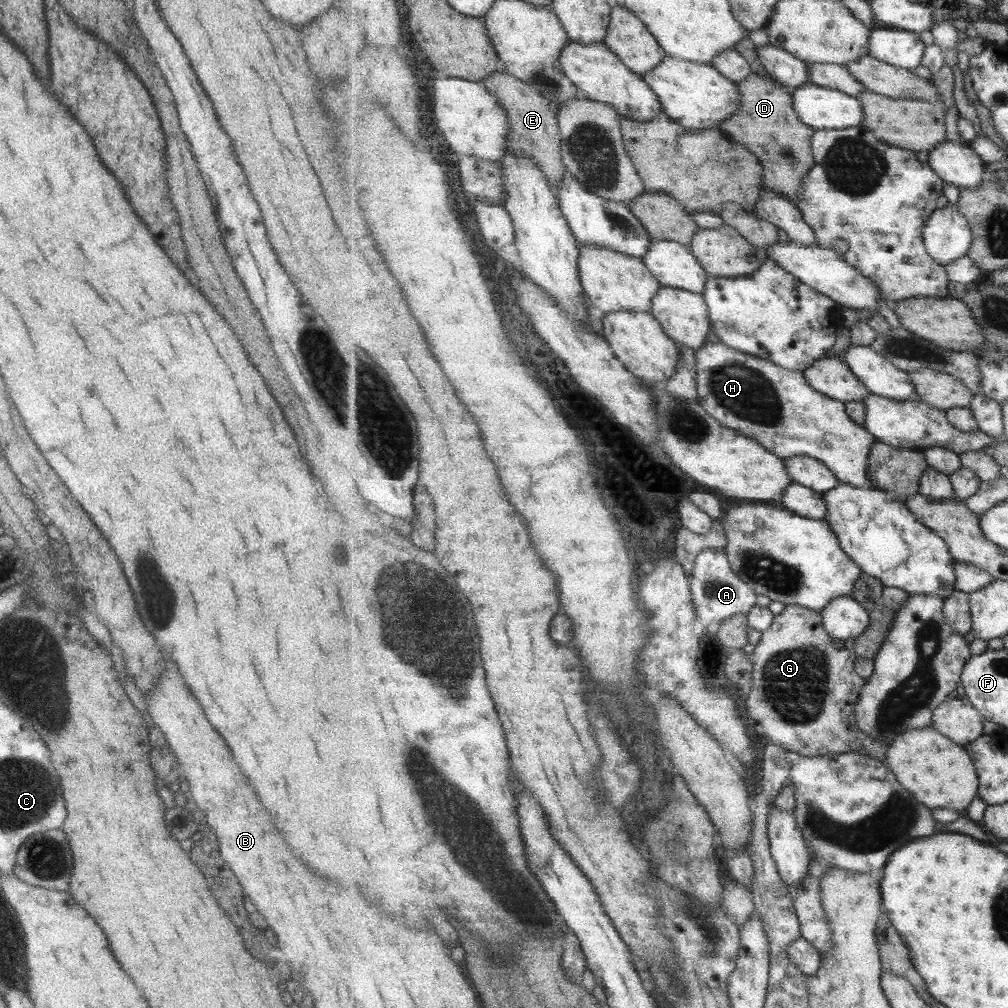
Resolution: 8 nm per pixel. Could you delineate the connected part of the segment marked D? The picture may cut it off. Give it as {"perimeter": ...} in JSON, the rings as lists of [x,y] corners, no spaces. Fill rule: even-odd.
{"perimeter":[[[752,72],[745,80],[736,82],[738,91],[742,95],[742,106],[731,118],[723,120],[718,127],[735,141],[742,142],[759,158],[763,165],[764,186],[790,199],[798,206],[802,197],[802,178],[815,166],[814,151],[811,144],[815,129],[803,123],[795,111],[794,97],[791,91],[775,83],[773,79]]]}

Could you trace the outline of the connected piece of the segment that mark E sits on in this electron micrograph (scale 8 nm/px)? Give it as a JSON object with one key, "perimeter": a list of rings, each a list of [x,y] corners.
{"perimeter":[[[502,70],[484,78],[486,87],[494,94],[502,108],[507,112],[510,123],[508,134],[509,150],[515,155],[525,155],[535,159],[539,168],[547,175],[555,190],[562,185],[562,178],[567,174],[562,159],[562,134],[558,125],[558,111],[555,102],[545,98],[540,90],[526,84],[520,78]]]}

